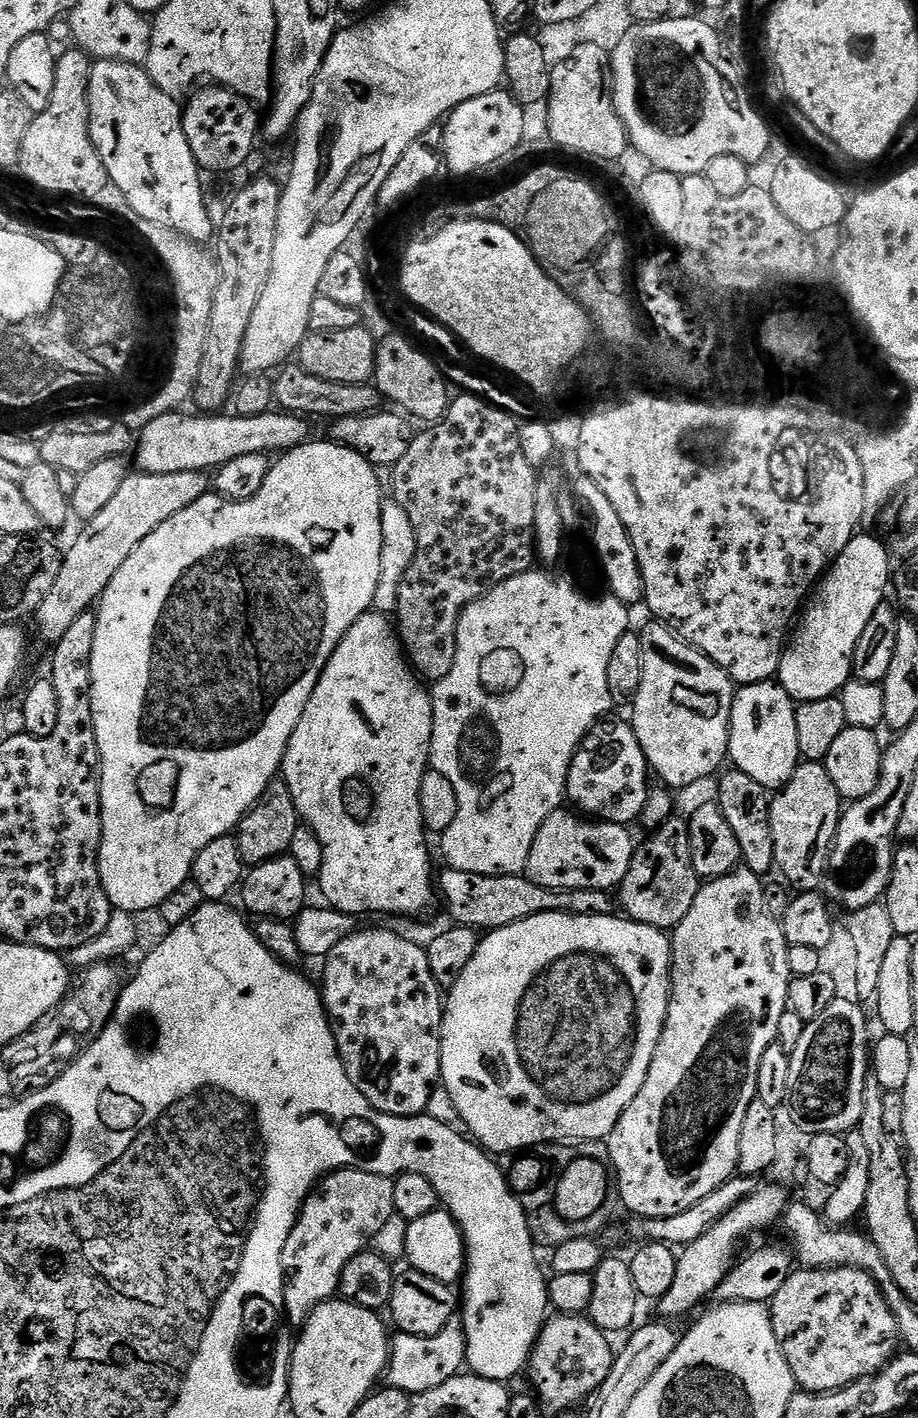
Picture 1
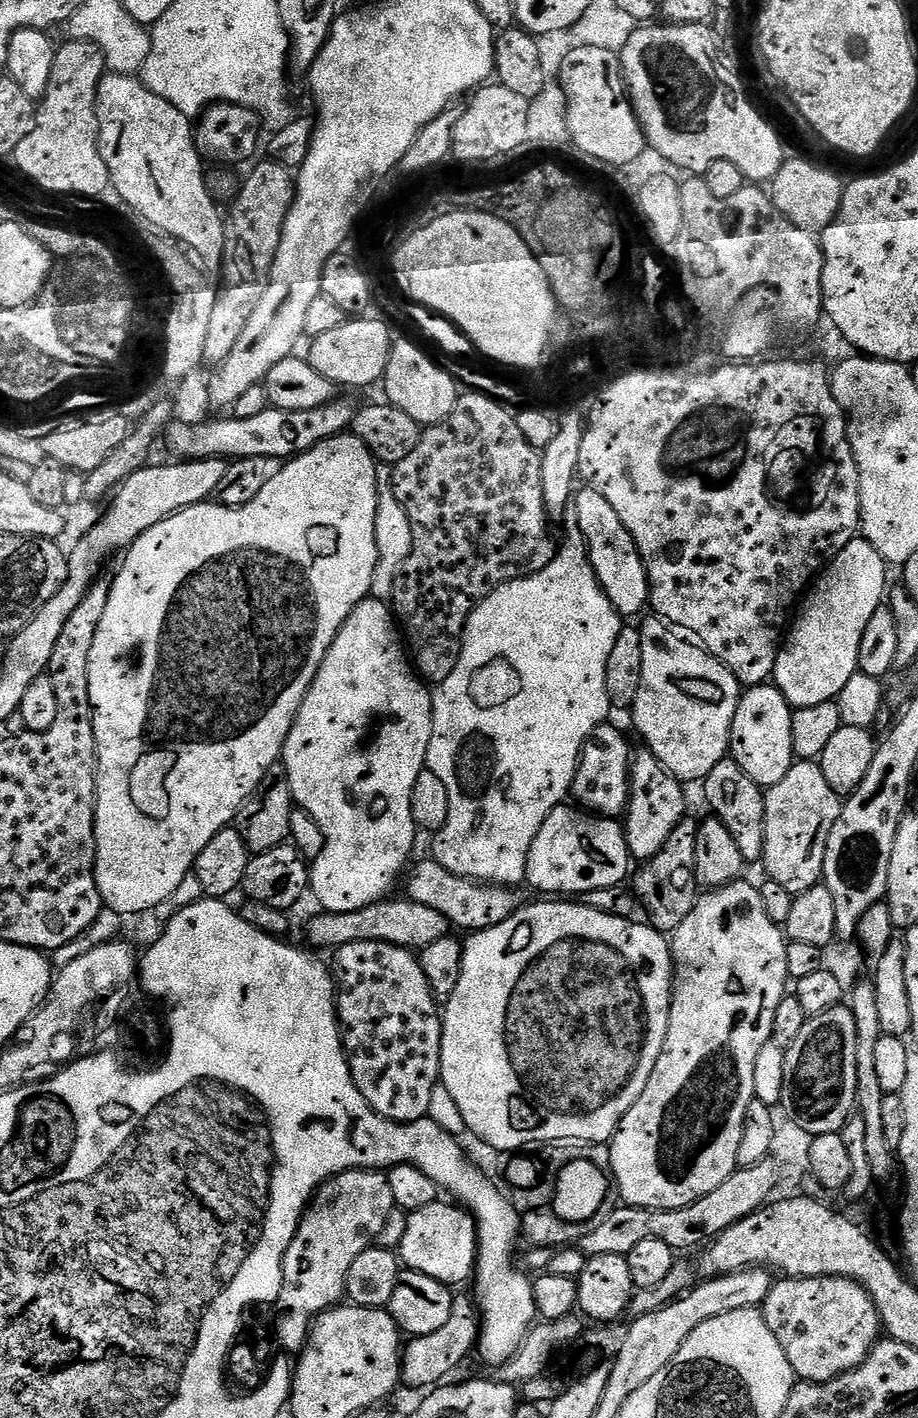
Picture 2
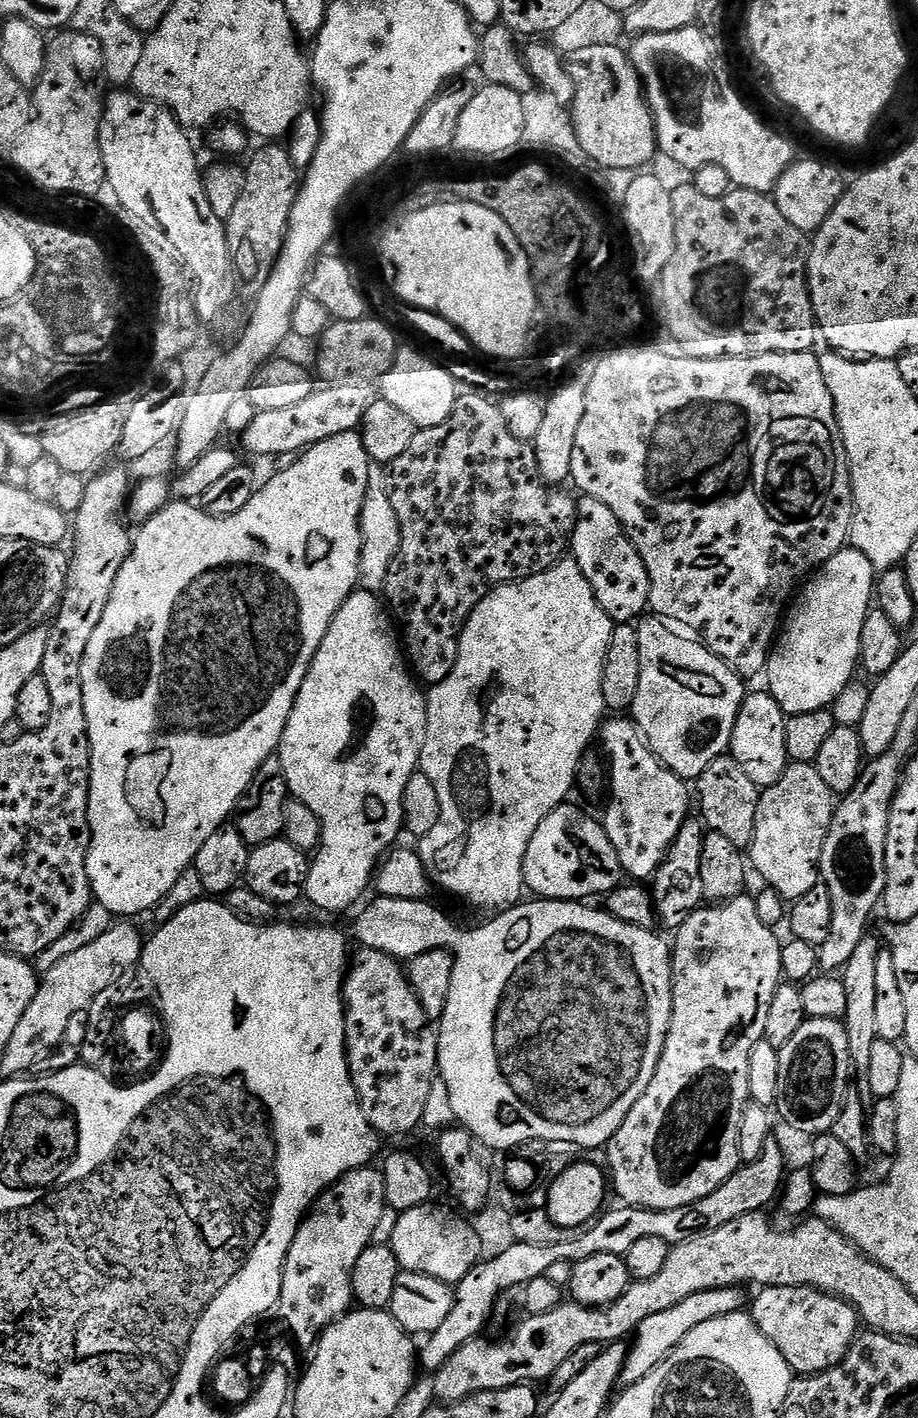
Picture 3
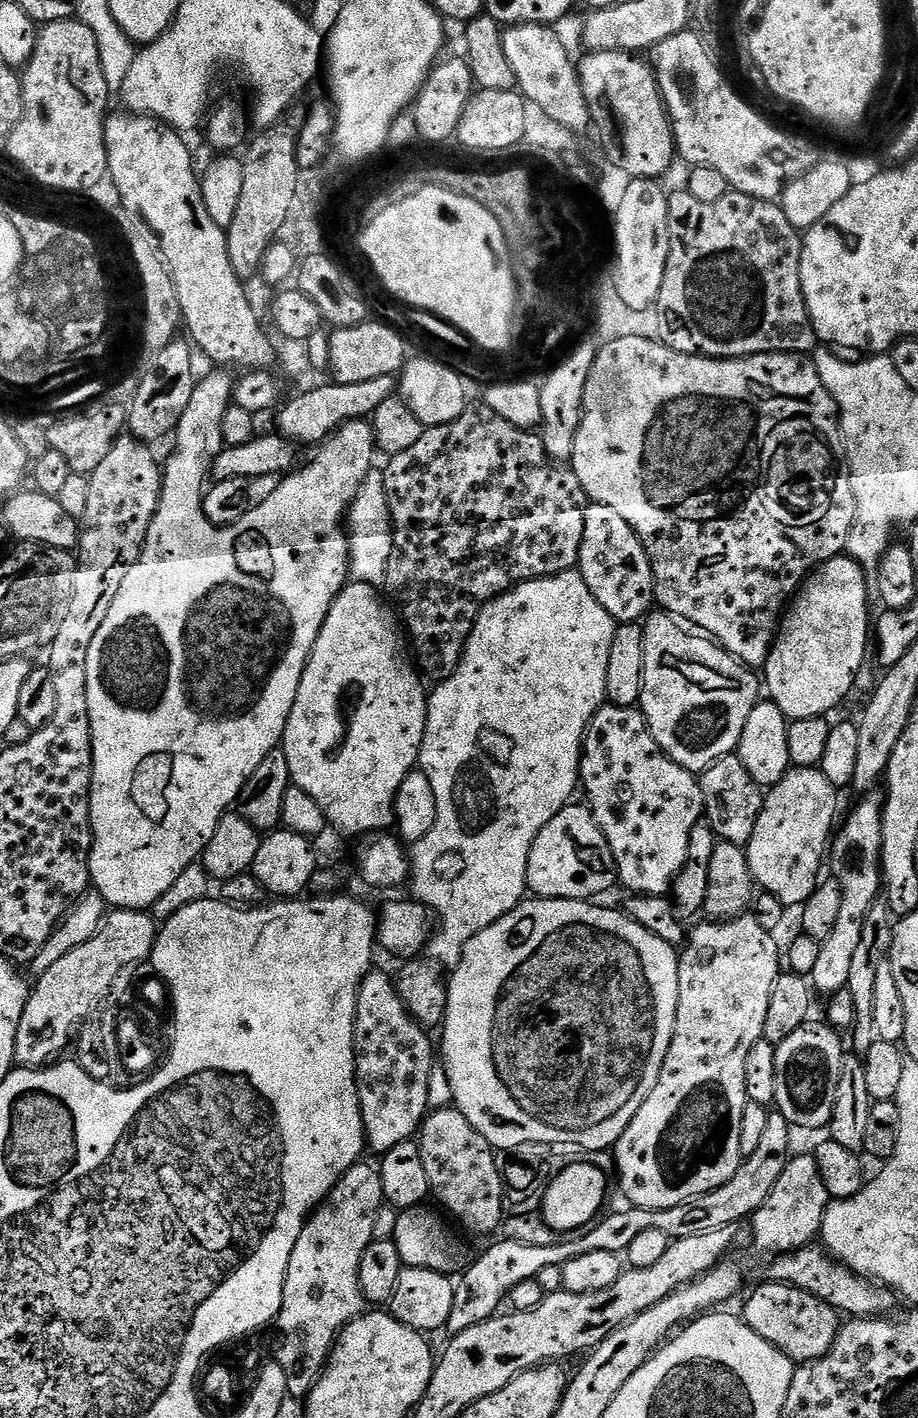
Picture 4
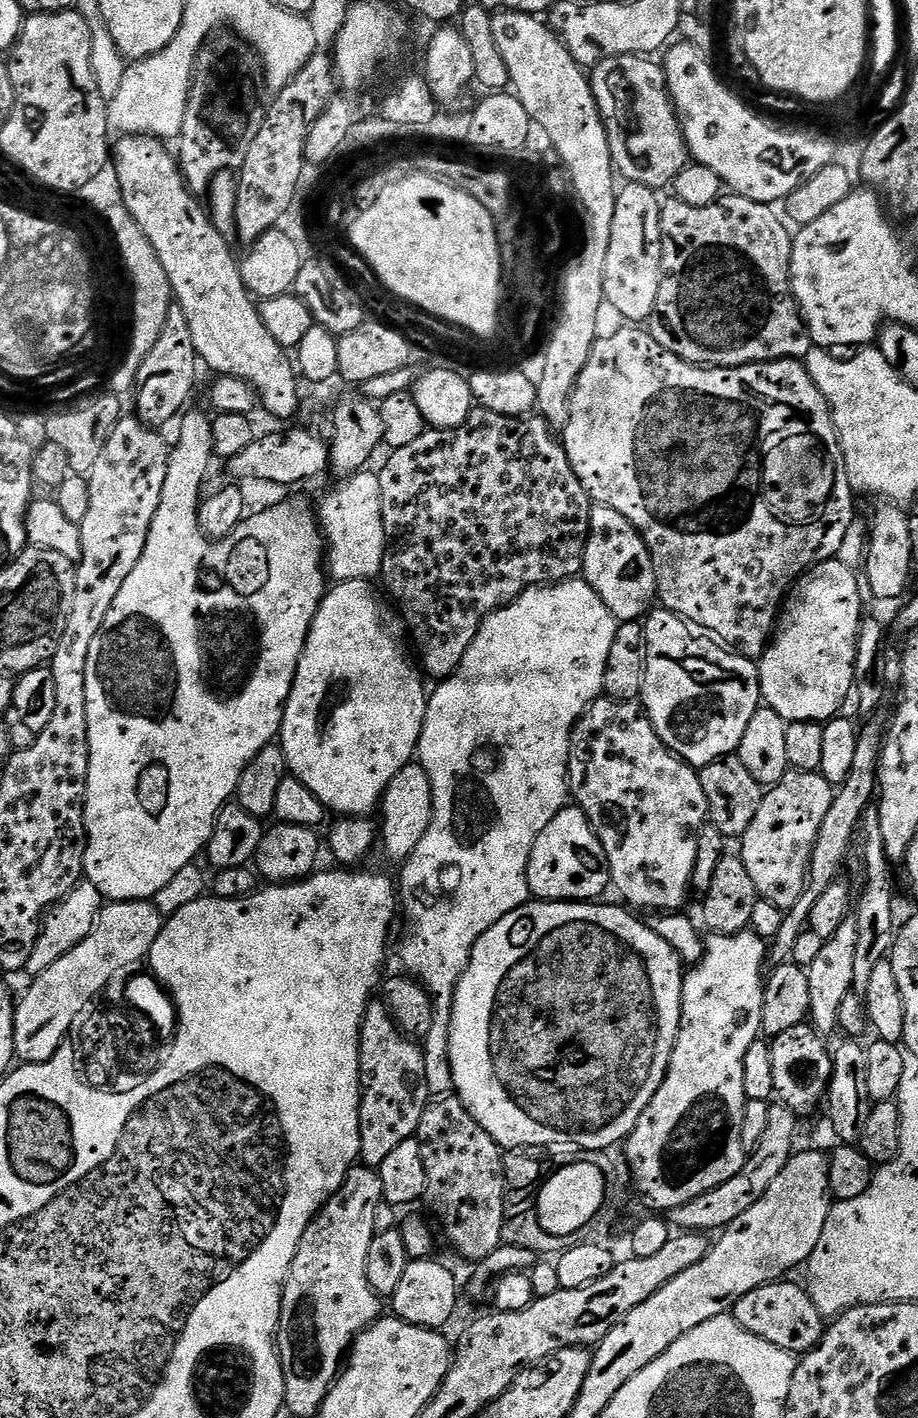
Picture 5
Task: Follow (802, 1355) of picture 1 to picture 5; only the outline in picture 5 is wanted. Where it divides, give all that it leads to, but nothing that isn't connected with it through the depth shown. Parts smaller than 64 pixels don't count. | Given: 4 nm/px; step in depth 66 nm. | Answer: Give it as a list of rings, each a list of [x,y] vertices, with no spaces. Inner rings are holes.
[[[777,1282],[775,1284],[763,1284],[746,1298],[736,1303],[734,1315],[736,1321],[750,1334],[778,1346],[782,1350],[793,1354],[803,1354],[820,1345],[826,1331],[826,1318],[814,1306],[807,1287],[789,1282]]]

